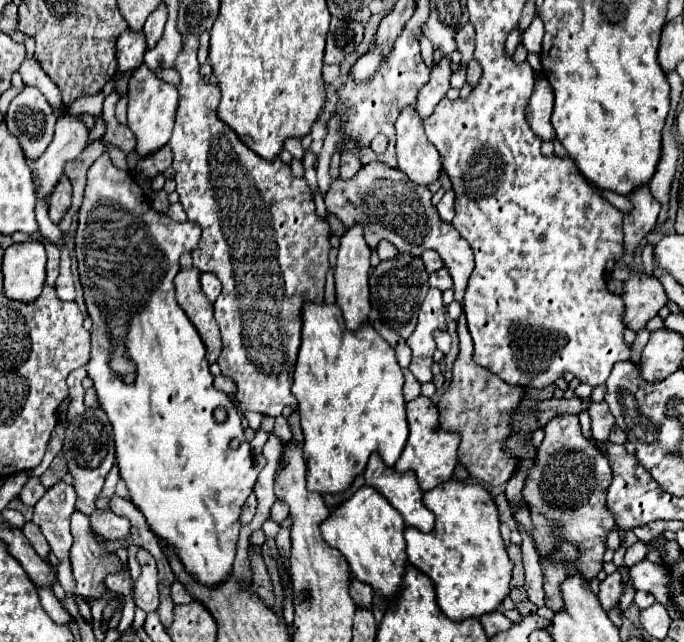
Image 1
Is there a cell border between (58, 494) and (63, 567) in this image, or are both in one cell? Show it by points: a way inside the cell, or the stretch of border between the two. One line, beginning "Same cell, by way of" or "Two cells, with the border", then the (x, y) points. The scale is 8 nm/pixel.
Same cell, by way of (63, 531)

